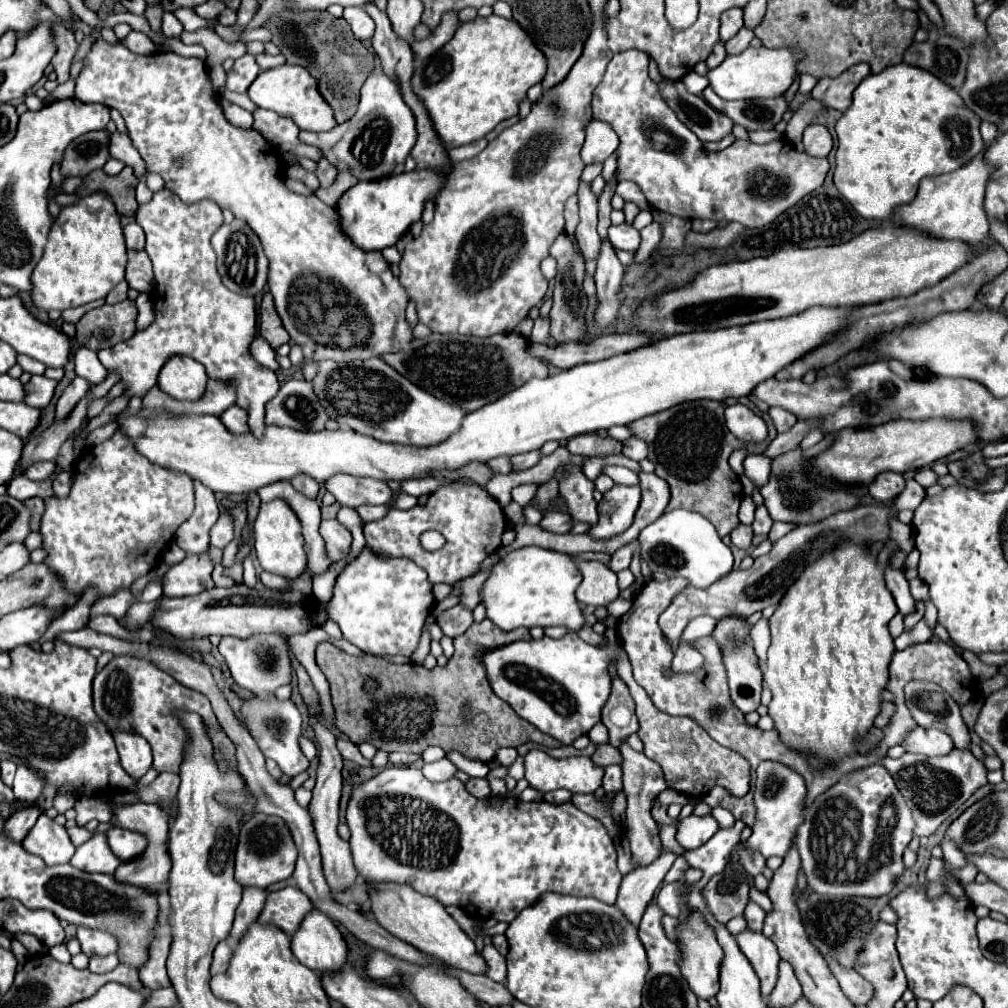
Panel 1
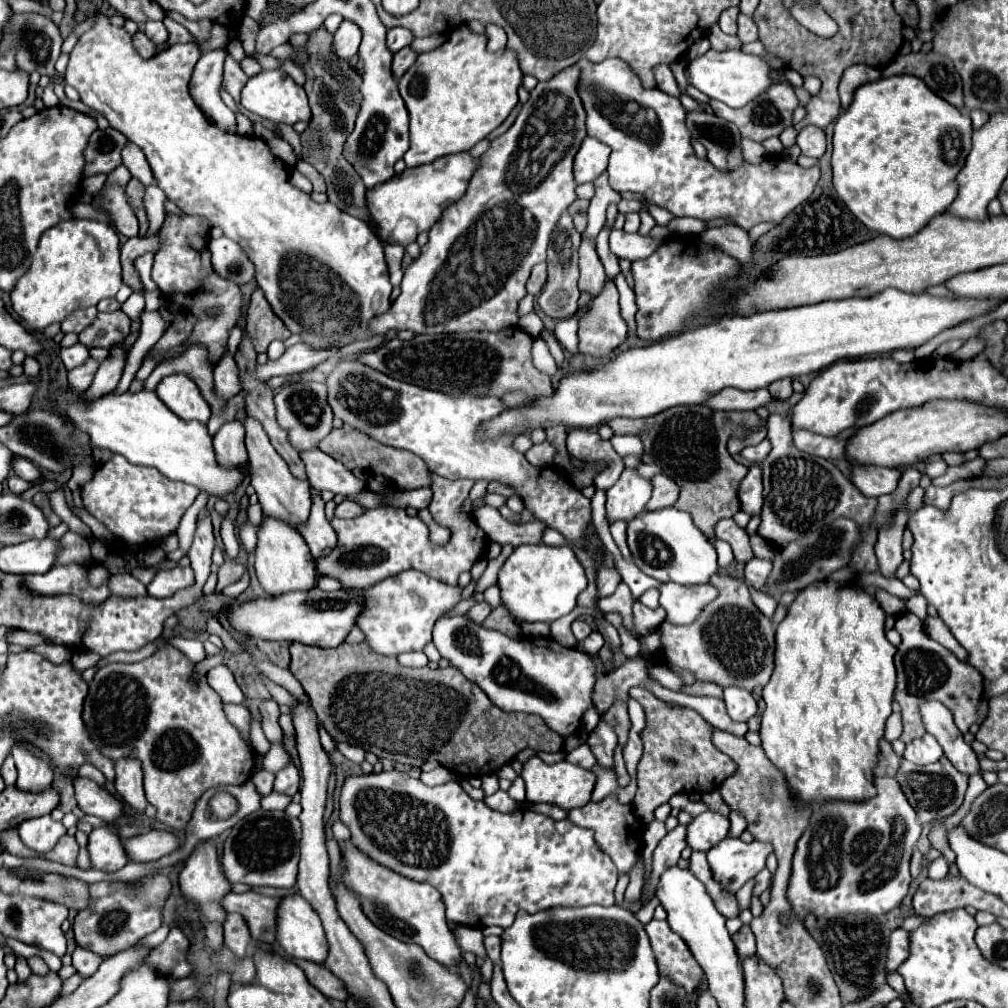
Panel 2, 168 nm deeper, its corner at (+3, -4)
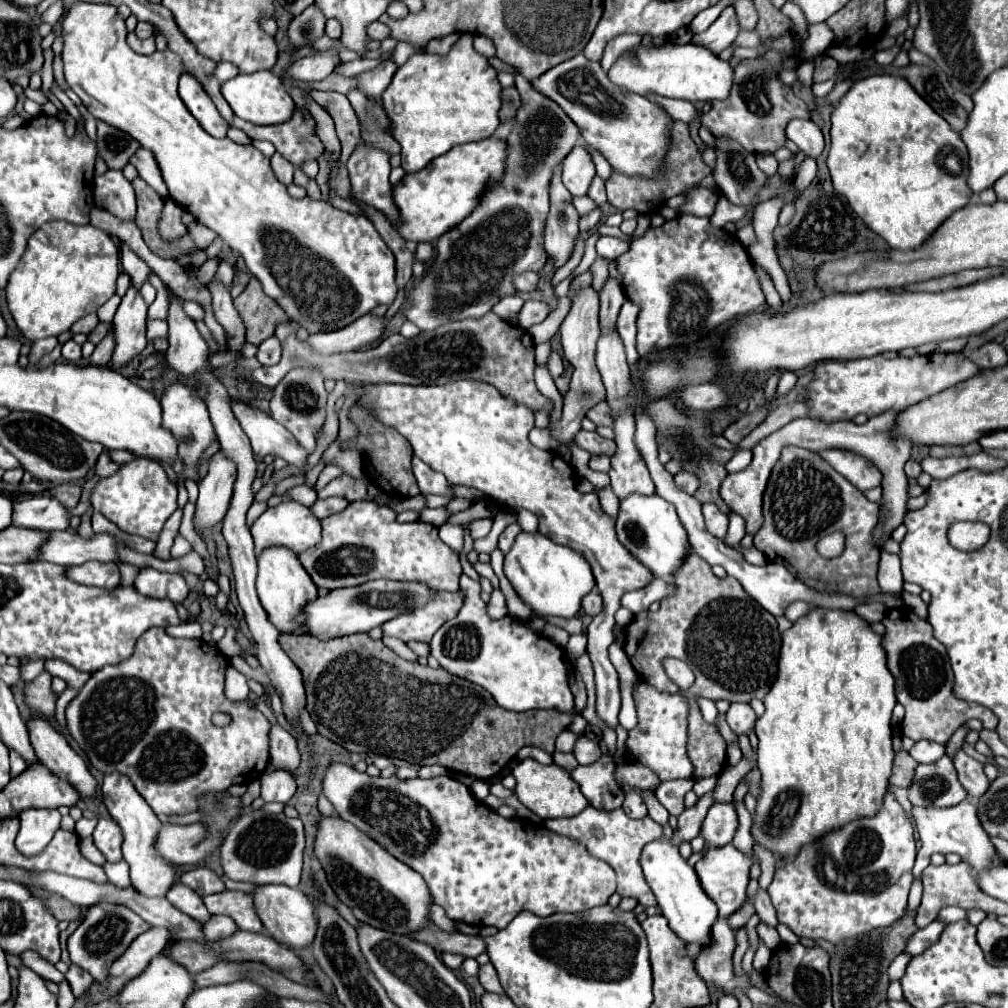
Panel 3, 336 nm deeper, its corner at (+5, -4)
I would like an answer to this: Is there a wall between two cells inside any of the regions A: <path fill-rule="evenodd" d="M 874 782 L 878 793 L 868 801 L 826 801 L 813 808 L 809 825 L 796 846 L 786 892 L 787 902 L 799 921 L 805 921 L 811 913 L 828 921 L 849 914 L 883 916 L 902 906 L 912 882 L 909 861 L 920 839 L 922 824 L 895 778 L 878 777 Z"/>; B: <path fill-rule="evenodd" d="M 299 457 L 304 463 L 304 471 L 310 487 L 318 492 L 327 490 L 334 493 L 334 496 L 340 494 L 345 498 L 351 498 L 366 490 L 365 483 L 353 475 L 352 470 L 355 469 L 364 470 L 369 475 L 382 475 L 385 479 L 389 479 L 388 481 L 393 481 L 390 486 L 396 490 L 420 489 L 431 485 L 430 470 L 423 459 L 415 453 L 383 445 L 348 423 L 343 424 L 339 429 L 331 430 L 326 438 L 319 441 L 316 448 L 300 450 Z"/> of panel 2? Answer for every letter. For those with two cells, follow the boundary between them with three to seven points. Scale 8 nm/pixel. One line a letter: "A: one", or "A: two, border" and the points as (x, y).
A: one
B: two, border (316, 448), (318, 447), (330, 454), (351, 470)

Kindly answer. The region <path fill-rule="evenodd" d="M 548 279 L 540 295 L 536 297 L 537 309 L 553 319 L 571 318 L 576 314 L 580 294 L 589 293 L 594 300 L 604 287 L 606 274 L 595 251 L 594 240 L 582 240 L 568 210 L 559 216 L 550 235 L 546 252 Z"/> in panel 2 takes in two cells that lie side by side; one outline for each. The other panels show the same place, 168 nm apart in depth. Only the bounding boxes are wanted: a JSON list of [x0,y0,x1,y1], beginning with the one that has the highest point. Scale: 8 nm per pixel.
[[536,210,581,320],[578,240,606,300]]

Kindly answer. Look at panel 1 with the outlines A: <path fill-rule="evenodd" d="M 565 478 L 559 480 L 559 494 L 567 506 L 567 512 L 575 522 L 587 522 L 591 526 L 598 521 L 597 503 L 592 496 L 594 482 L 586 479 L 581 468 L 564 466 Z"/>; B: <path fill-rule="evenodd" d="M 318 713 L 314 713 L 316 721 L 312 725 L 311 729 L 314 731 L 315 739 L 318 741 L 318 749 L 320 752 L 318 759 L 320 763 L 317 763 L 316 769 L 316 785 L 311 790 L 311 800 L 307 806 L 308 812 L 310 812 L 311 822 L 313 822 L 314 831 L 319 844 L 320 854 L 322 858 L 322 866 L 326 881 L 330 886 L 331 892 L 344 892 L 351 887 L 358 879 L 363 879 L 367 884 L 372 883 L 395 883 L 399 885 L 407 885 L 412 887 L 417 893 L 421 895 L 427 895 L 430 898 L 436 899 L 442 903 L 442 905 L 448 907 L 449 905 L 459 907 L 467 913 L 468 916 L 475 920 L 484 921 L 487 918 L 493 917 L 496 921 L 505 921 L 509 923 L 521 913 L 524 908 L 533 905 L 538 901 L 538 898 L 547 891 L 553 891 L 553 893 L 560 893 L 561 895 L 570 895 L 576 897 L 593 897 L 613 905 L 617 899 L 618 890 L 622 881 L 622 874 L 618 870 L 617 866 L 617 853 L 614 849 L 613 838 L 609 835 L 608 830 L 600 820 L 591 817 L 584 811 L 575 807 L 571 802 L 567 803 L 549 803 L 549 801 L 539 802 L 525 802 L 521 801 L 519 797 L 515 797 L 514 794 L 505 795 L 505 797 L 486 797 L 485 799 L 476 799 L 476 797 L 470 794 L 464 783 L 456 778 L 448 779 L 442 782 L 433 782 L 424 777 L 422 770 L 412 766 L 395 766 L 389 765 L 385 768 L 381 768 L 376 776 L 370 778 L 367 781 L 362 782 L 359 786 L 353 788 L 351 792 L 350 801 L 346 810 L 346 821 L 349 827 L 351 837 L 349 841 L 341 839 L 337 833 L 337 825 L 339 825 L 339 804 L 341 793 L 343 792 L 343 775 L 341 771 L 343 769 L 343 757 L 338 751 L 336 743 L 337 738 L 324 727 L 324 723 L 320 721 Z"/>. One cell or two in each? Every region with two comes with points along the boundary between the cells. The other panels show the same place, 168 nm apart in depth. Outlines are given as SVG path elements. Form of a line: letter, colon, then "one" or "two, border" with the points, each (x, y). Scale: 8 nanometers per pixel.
A: one
B: two, border (349, 841), (352, 862), (360, 878)

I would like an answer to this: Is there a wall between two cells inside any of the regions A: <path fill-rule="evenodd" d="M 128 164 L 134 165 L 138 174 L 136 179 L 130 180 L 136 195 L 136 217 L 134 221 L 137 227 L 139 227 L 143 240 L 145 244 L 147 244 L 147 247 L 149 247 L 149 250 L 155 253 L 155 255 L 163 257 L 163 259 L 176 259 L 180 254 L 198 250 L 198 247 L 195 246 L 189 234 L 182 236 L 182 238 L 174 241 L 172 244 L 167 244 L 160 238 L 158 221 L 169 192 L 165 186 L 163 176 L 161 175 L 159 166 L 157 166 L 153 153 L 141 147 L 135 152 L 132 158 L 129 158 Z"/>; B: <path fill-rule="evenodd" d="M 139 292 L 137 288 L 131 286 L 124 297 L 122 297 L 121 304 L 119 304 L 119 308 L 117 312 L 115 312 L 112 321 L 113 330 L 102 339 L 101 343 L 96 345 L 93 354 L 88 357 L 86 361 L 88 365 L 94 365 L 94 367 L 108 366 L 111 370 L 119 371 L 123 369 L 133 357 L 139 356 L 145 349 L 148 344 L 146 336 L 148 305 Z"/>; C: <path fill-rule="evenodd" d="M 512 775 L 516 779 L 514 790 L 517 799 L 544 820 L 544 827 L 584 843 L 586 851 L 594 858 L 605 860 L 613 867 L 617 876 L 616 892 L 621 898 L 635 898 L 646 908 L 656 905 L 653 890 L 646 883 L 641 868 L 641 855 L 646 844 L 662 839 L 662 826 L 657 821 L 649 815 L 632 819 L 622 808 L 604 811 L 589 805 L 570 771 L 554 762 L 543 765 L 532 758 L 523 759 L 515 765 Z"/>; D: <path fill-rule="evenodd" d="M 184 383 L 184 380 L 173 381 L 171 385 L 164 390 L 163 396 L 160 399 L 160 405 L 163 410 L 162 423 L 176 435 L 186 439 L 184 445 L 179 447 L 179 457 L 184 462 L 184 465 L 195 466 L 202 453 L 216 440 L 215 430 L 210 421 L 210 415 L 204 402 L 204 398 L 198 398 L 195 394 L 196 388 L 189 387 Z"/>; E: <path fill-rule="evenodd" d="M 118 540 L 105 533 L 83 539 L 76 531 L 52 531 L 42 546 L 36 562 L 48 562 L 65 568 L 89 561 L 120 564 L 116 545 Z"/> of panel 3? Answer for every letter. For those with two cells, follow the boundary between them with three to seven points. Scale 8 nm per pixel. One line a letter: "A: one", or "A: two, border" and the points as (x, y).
A: two, border (138, 176), (151, 187), (164, 199)
B: two, border (112, 331), (113, 348), (107, 363), (108, 365)
C: two, border (589, 805), (571, 816), (546, 818), (544, 820)
D: one
E: one

